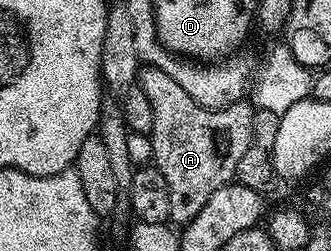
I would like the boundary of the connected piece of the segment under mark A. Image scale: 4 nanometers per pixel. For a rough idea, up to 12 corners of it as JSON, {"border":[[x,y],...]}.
{"border":[[143,65],[153,165],[170,222],[192,221],[235,181],[255,107],[207,109]]}

